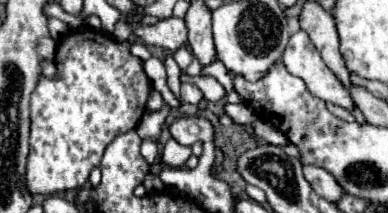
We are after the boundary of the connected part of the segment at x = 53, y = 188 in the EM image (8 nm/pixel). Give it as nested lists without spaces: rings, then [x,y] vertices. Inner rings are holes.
[[[82,28],[80,32],[68,32],[58,42],[56,68],[60,78],[50,80],[42,76],[36,90],[32,92],[32,104],[30,104],[32,132],[30,132],[30,154],[26,166],[26,190],[30,194],[52,196],[64,190],[82,188],[88,182],[90,172],[100,164],[106,146],[116,136],[138,126],[146,110],[150,80],[144,74],[142,60],[134,58],[128,52],[128,48],[130,42],[118,44],[114,38],[108,38],[102,32],[94,32],[90,28]]]

